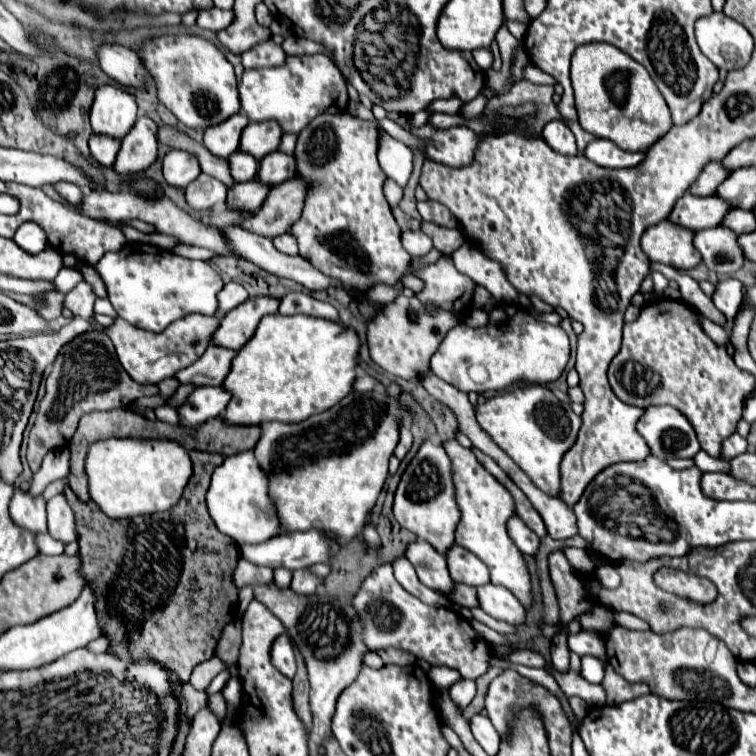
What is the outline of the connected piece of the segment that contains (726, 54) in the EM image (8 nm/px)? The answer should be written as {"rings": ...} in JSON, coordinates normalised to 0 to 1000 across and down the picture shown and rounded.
{"rings":[[[940,17],[922,25],[919,49],[930,73],[951,91],[980,91],[993,78],[993,44],[959,17]]]}

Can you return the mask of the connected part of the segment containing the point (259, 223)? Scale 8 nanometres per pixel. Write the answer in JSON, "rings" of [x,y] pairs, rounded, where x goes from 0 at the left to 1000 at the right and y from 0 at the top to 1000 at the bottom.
{"rings":[[[388,234],[366,247],[358,247],[351,269],[343,279],[321,290],[319,300],[329,300],[329,306],[340,306],[340,311],[351,313],[366,313],[382,306],[398,284],[403,253],[406,242],[398,234]]]}

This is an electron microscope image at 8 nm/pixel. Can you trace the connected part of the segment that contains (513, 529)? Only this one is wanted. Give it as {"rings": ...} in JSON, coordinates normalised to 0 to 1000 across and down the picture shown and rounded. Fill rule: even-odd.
{"rings":[[[681,679],[676,681],[676,687],[671,689],[671,702],[673,702],[673,710],[679,713],[679,718],[687,724],[689,731],[697,731],[697,734],[708,734],[710,724],[713,724],[713,710],[708,708],[708,702],[702,702],[694,689]]]}

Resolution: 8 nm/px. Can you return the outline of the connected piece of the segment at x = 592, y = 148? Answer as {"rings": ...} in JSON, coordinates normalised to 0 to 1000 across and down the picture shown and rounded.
{"rings":[[[784,184],[774,197],[774,208],[792,221],[816,224],[816,221],[840,221],[843,216],[848,216],[853,202],[832,202],[819,197],[813,189],[803,184]]]}

